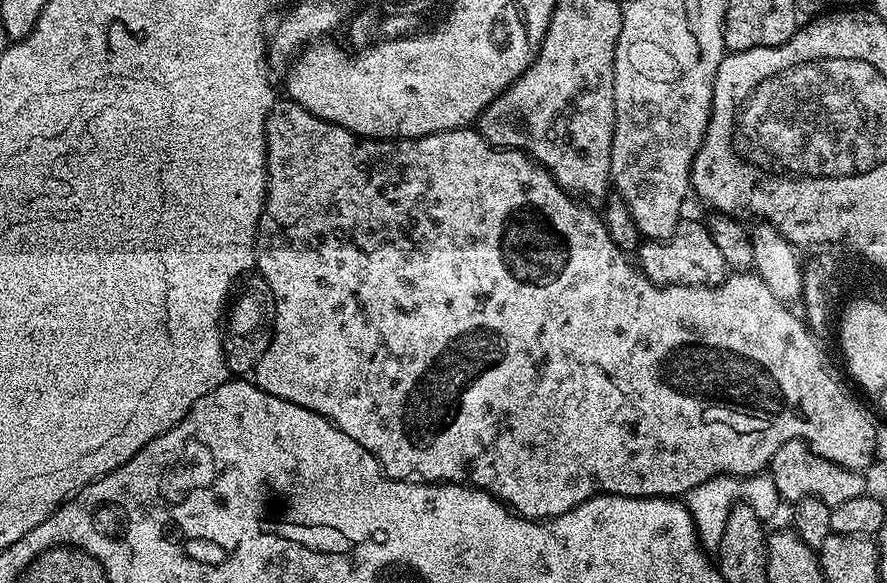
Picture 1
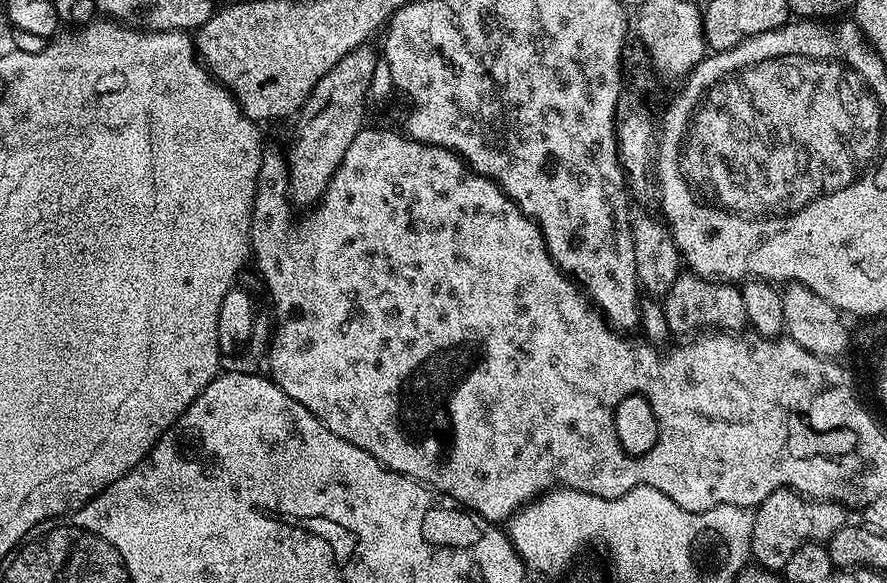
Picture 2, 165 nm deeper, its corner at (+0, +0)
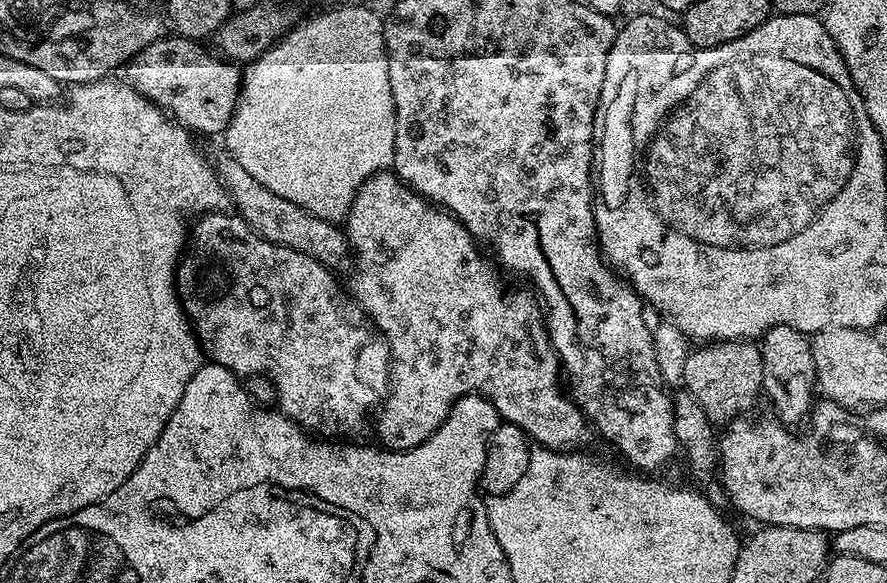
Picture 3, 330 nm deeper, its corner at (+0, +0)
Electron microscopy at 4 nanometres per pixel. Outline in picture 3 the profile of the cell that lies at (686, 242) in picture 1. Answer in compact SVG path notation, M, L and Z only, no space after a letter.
M726 340L712 342L707 346L700 346L697 350L689 351L686 358L686 370L684 371L683 387L697 399L702 410L708 415L713 425L724 426L729 422L743 417L756 404L756 399L761 399L764 386L764 367L762 366L762 354L755 343L742 340Z

